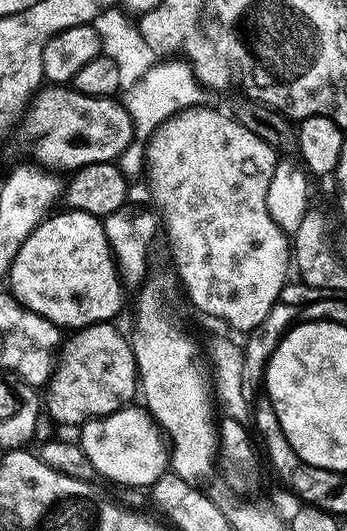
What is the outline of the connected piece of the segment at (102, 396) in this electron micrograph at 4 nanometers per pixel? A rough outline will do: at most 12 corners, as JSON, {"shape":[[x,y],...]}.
{"shape":[[92,324],[63,341],[46,385],[57,425],[138,396],[129,337]]}

